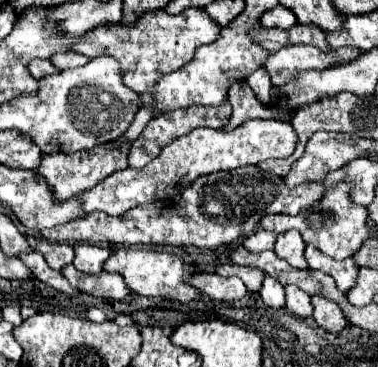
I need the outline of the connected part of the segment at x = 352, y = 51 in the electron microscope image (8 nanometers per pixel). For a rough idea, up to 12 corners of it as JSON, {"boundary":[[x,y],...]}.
{"boundary":[[286,45],[264,61],[272,85],[286,85],[298,71],[346,65],[362,51],[324,53],[310,45]]}

